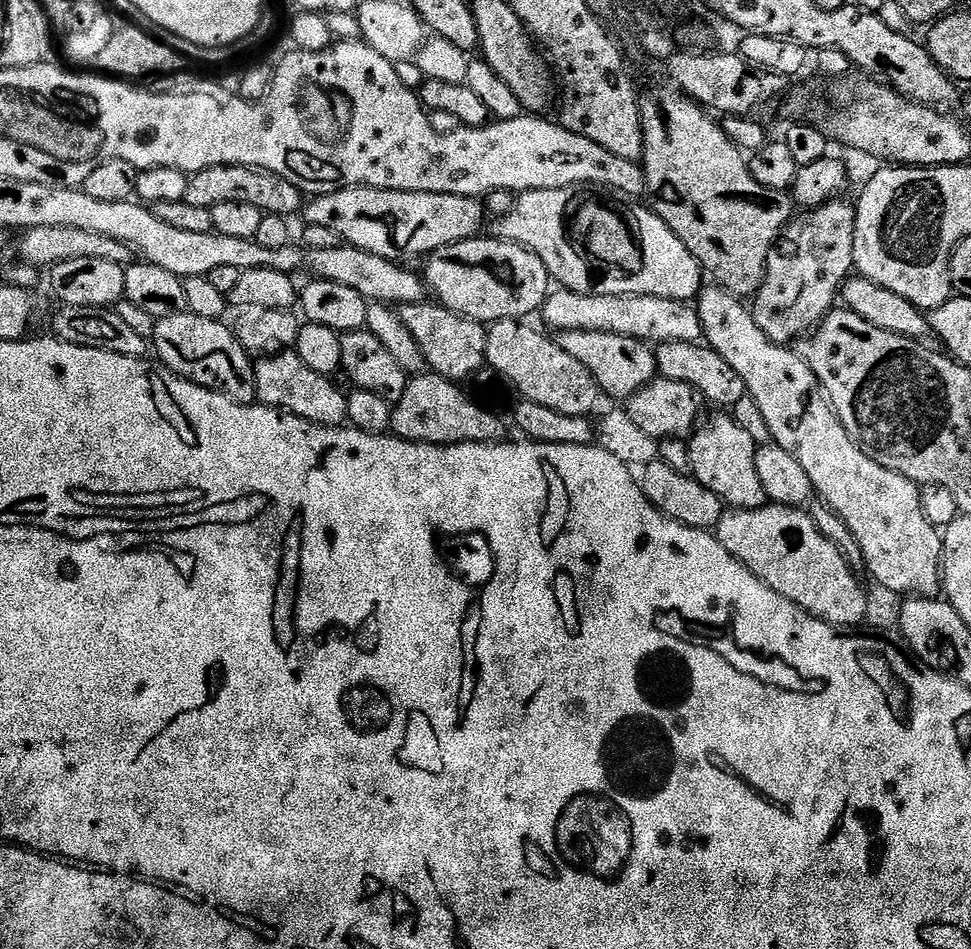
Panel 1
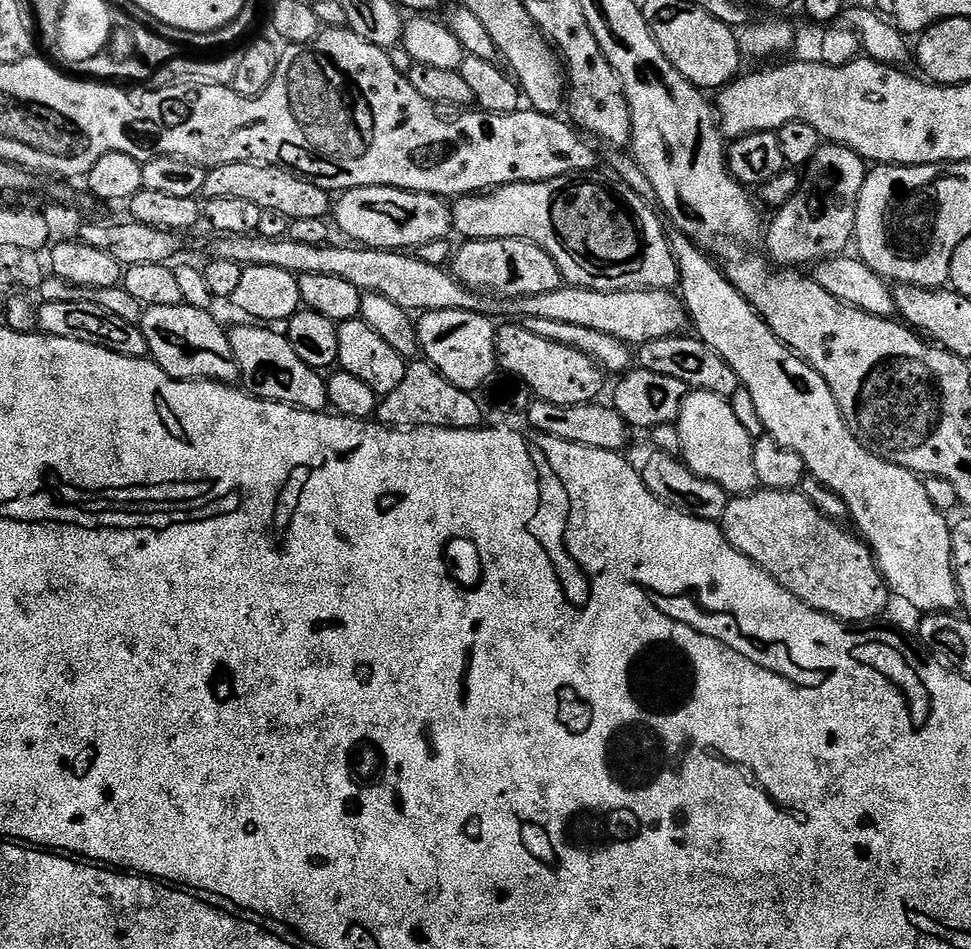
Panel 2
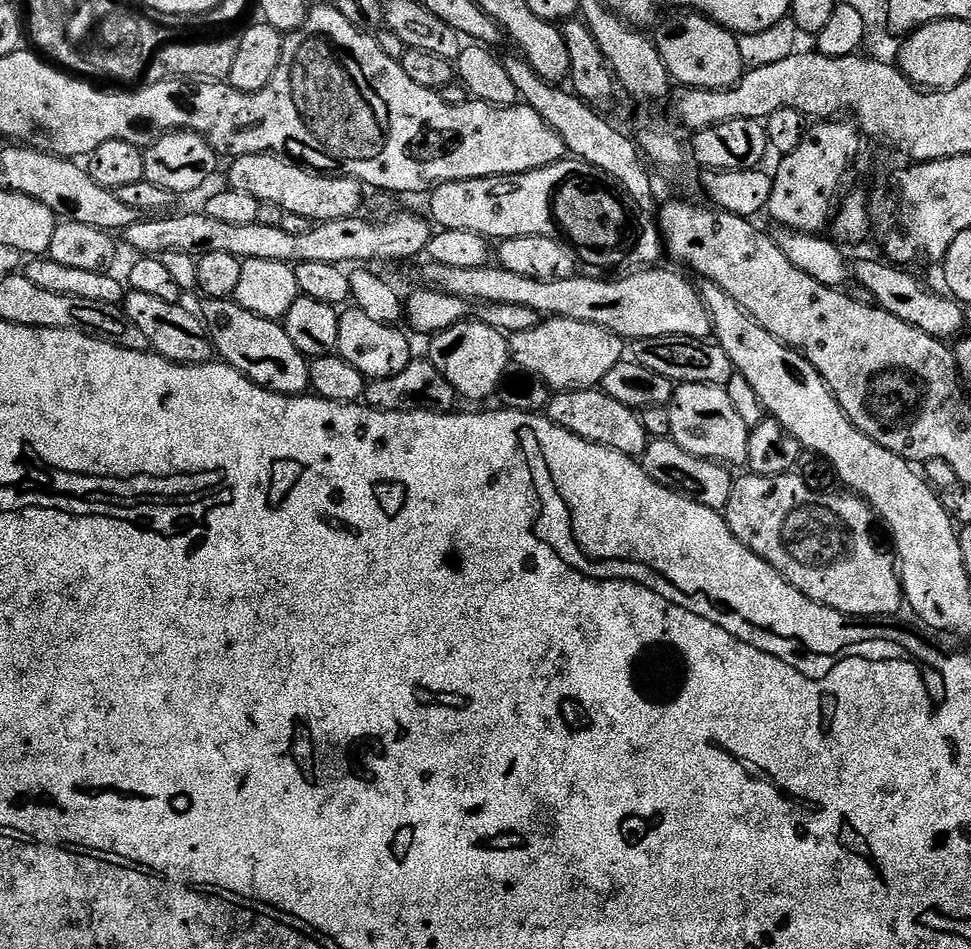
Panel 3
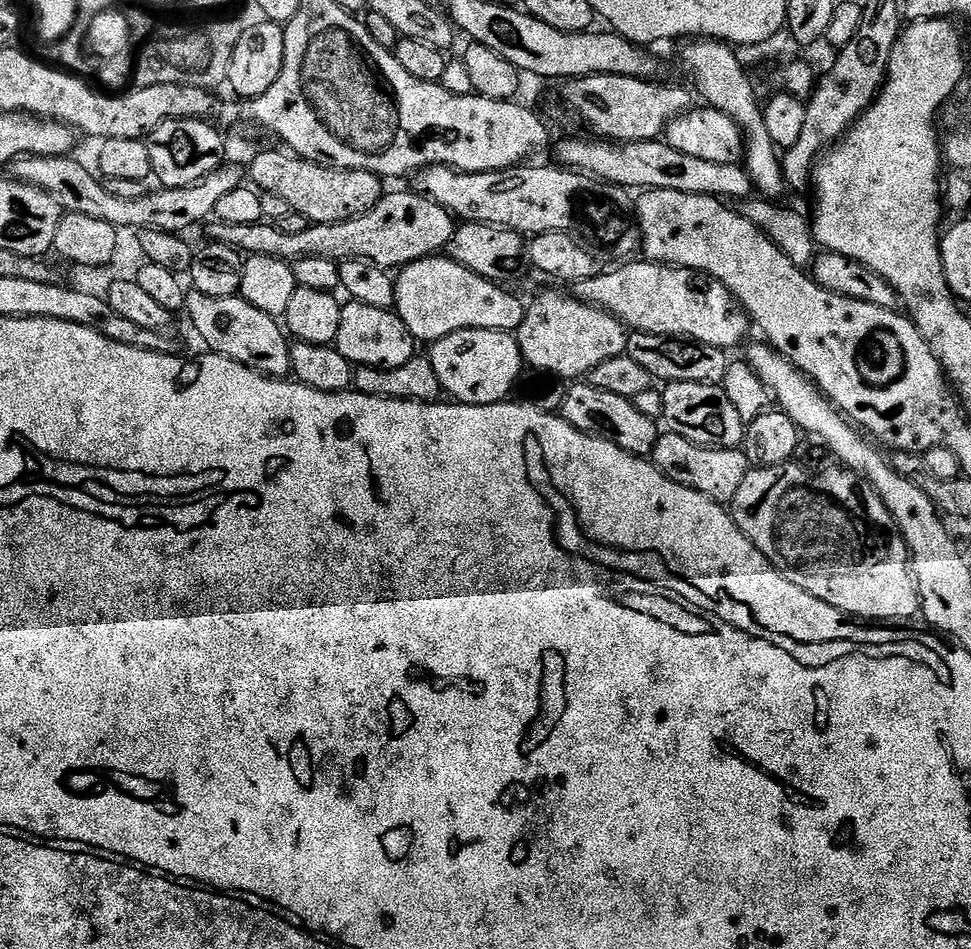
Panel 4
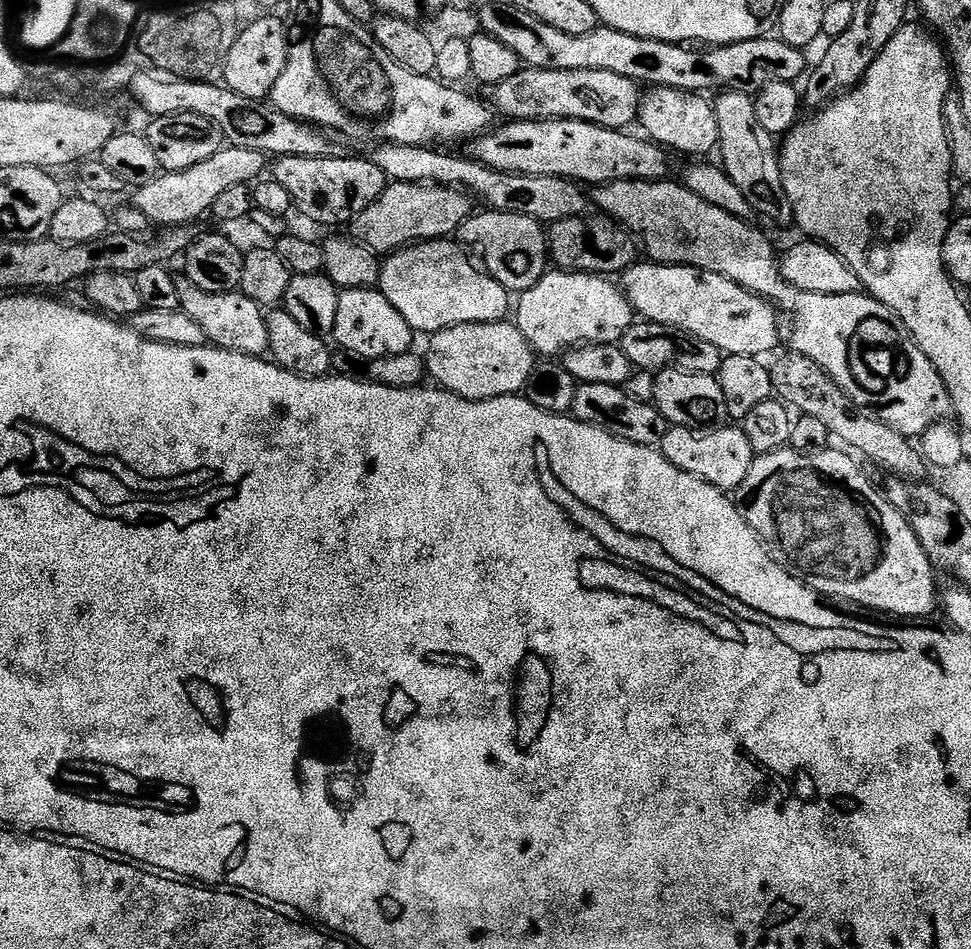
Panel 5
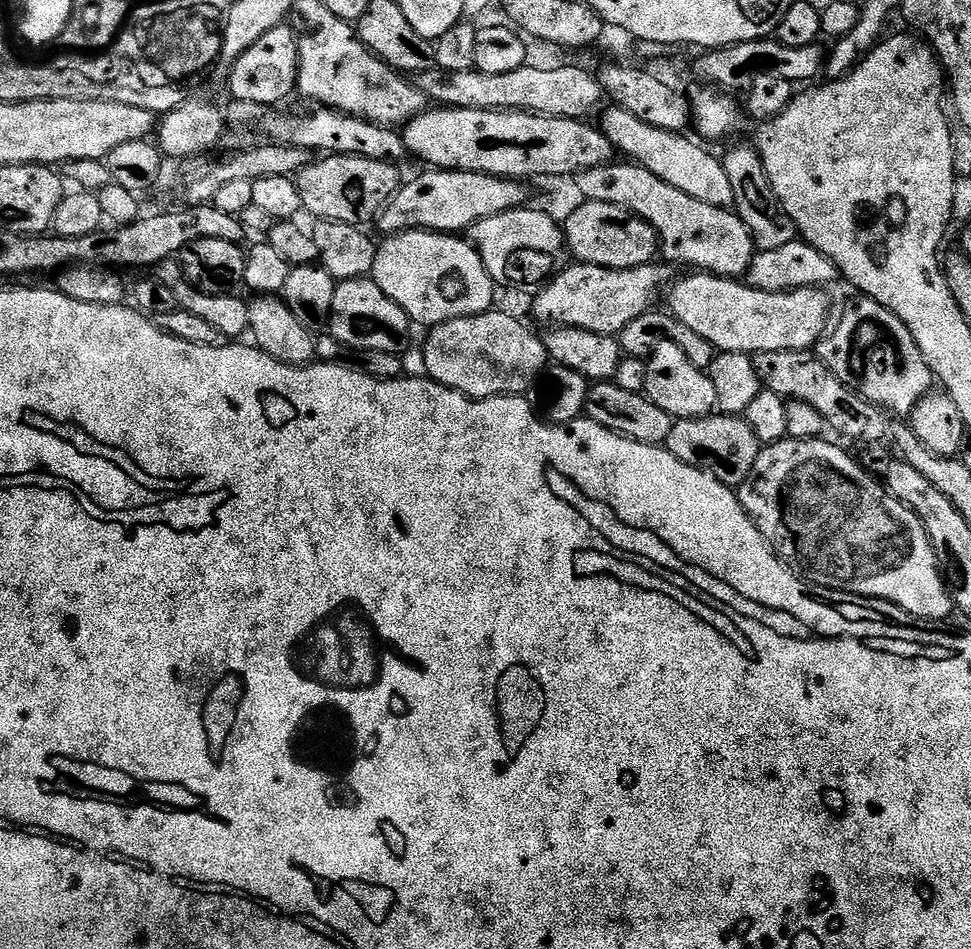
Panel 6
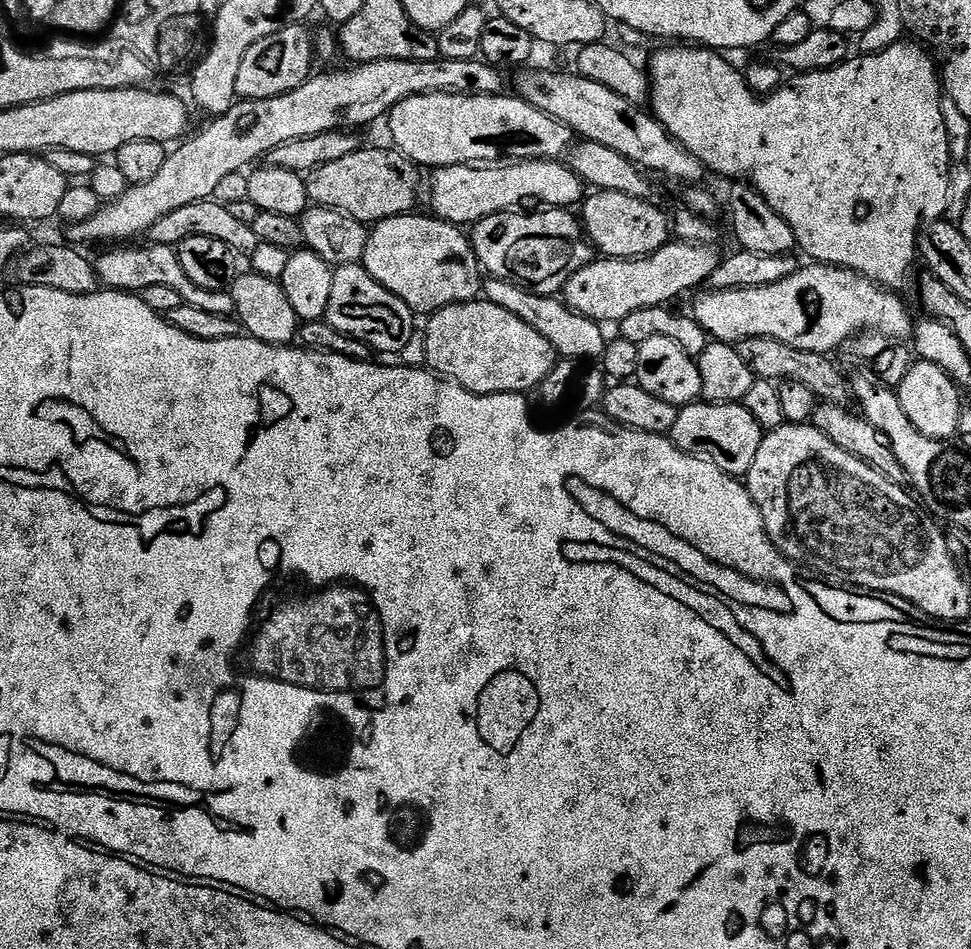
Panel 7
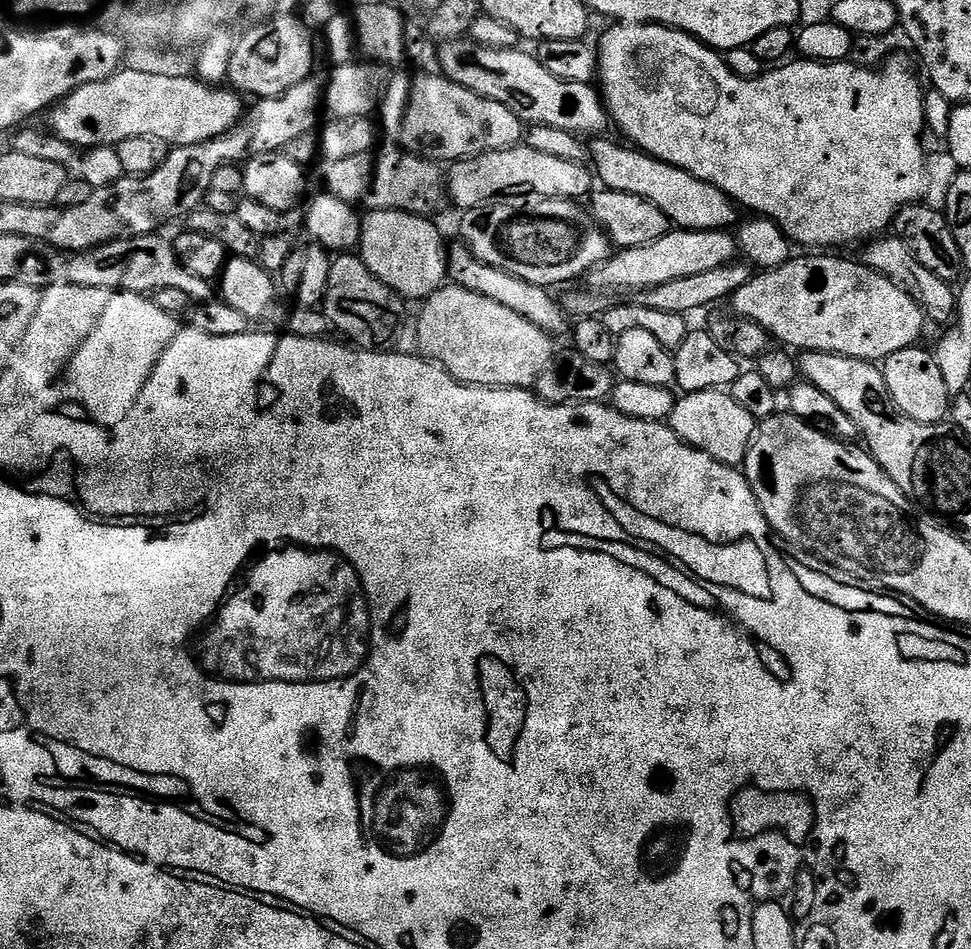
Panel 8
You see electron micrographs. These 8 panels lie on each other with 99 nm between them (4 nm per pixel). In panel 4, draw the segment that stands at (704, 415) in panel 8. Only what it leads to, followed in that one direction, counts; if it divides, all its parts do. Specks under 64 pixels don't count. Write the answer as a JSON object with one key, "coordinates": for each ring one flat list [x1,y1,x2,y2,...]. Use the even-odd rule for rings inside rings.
{"coordinates":[[670,431,660,435,650,459,663,476,670,478,670,482,686,486,725,506,731,505,734,494,738,494,738,489,750,470,743,447,707,448,690,442,690,438,682,438,682,434]]}

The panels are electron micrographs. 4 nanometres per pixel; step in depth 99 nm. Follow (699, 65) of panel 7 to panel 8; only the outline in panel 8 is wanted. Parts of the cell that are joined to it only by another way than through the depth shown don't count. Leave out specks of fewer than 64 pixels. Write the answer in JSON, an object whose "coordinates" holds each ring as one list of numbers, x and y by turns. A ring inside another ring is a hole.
{"coordinates":[[626,23,612,27,616,28,605,34,602,43,602,67,598,80,604,83,602,96,609,111,620,118,625,130,634,138,633,143,640,151,657,156,662,162,678,166,694,174,694,178,714,185,731,196,737,205,744,207,745,204,752,211,749,213,775,220,788,239,797,245,805,244,808,250,840,250,836,248,844,248,847,244,863,245,885,235,907,204,919,204,925,199,924,195,928,192,928,160,924,157,924,144,920,139,924,136,926,89,920,85,920,76,906,57,893,55,879,70,862,68,856,62,825,64,818,60,796,58,765,71,762,76,745,79,728,65,727,59,717,49,680,28,668,28,665,24]]}

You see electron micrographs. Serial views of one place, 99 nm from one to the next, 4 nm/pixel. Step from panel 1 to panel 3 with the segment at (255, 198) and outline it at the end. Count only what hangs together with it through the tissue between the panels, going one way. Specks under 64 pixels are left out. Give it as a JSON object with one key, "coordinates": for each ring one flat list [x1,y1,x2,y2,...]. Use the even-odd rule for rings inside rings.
{"coordinates":[[259,152,237,156,229,164,232,165,228,168,227,187,243,190,258,198,262,204,274,202,274,206,282,206,284,213,302,214,313,222,350,220,364,204,366,188,361,181,349,176,317,174,297,161,289,160,287,156]]}

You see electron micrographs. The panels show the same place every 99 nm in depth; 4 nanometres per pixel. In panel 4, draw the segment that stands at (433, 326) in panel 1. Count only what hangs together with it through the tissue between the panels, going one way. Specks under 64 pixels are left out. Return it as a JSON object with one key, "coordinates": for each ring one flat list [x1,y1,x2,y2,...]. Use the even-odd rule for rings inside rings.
{"coordinates":[[467,328,466,330,458,330,454,334,450,334,446,338,442,338,441,340,435,341,431,345,432,352,430,351,430,359,432,365,434,366,434,374,438,374,438,382,440,383,441,389,445,393,448,392,453,401,462,403,462,404,499,404,501,402,507,401,509,399,508,396,514,389,517,387,518,381,521,379,522,371,520,372,520,368,523,369,525,367,524,357,520,354,520,343,516,340,515,335,511,332,499,332,498,330,482,330,481,328]]}

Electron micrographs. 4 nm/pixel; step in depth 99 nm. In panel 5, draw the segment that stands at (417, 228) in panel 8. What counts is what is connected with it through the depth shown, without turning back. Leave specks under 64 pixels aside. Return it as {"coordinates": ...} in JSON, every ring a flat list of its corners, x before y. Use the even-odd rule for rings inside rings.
{"coordinates":[[451,239,425,240,423,244,413,244,391,253,381,263,378,290,388,299,390,306,394,306,394,310,398,310,402,318,406,318,413,333,431,334,459,324,494,324,509,319,510,293,508,289,503,288,494,277,488,275,483,267,475,268,463,254,465,255]]}

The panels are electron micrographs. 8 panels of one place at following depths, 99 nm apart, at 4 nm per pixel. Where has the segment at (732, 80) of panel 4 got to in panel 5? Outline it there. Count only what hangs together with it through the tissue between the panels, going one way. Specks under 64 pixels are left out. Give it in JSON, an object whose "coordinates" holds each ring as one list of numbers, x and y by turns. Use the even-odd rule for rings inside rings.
{"coordinates":[[721,91,715,97,714,107,718,118,720,142,718,156,721,156,724,173,731,178,734,186,746,194,753,213,769,220,772,224,793,223,792,203,782,182,784,171,780,168,780,154,777,137,766,134,766,129,758,123,756,101,747,92]]}

